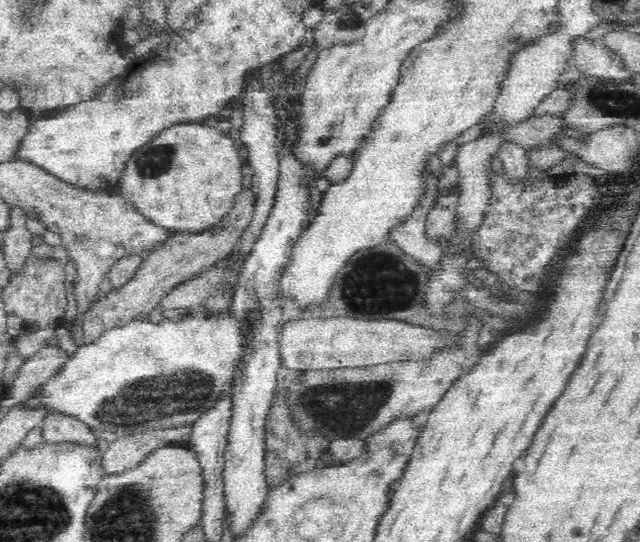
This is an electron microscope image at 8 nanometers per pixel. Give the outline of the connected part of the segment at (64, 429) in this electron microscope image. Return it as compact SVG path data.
M49 412L41 426L44 442L74 442L93 445L100 440L93 435L92 428L76 416L64 412Z

